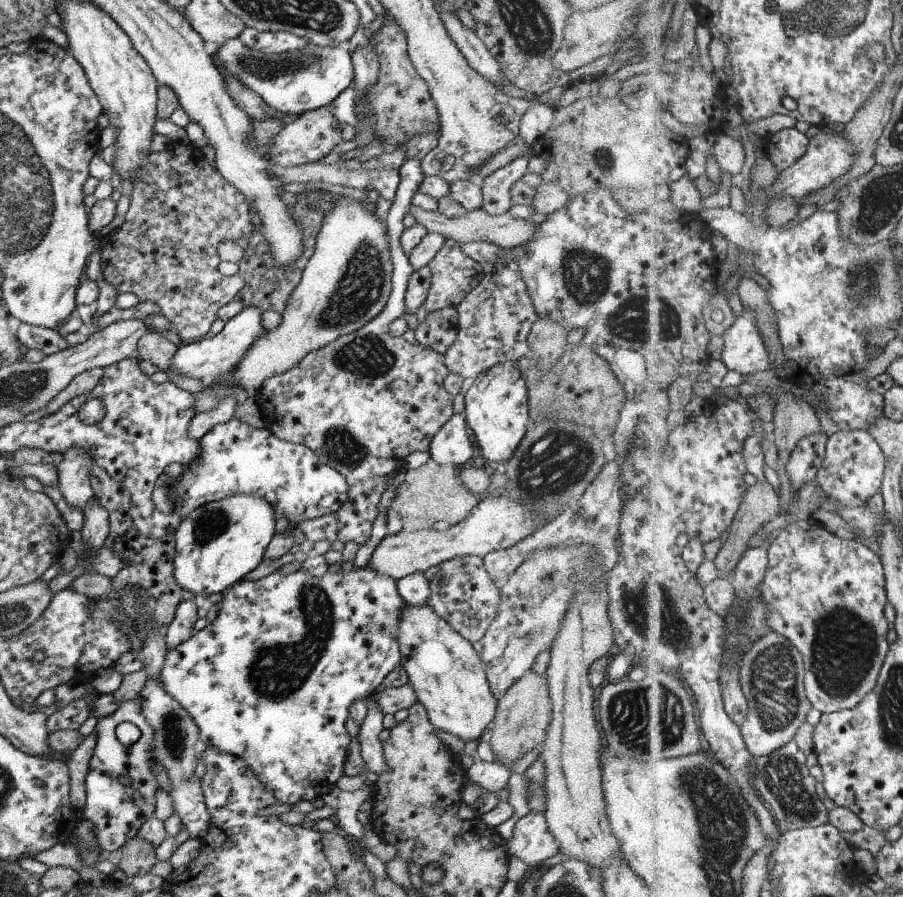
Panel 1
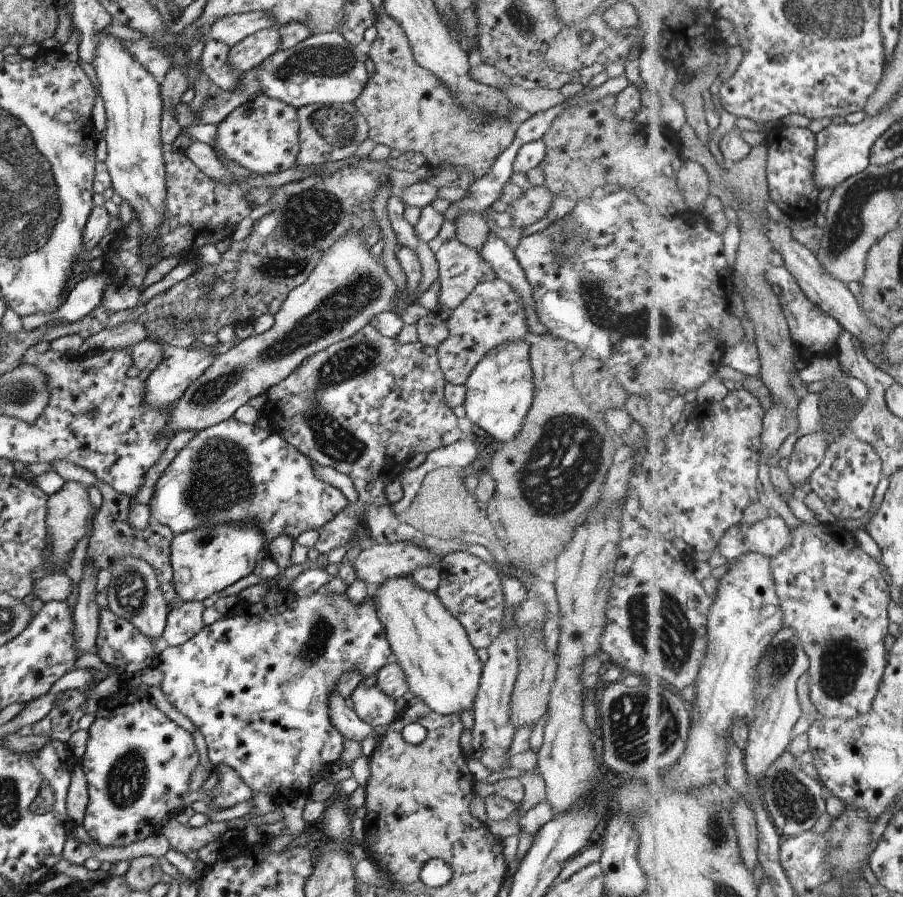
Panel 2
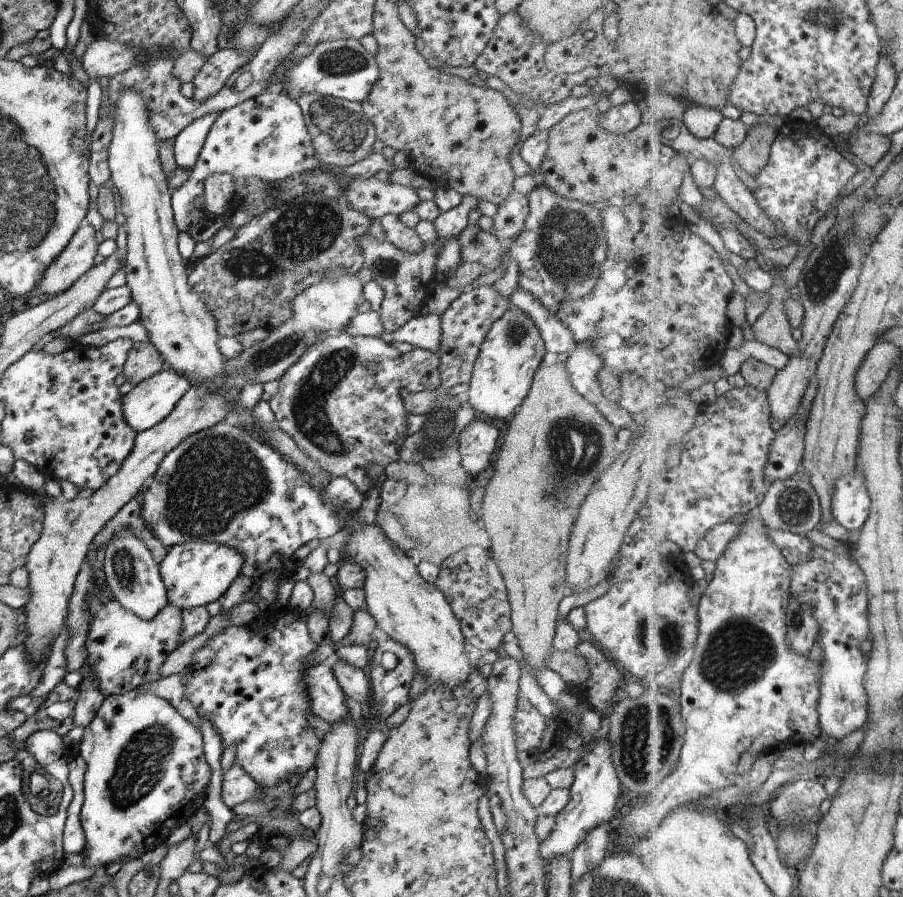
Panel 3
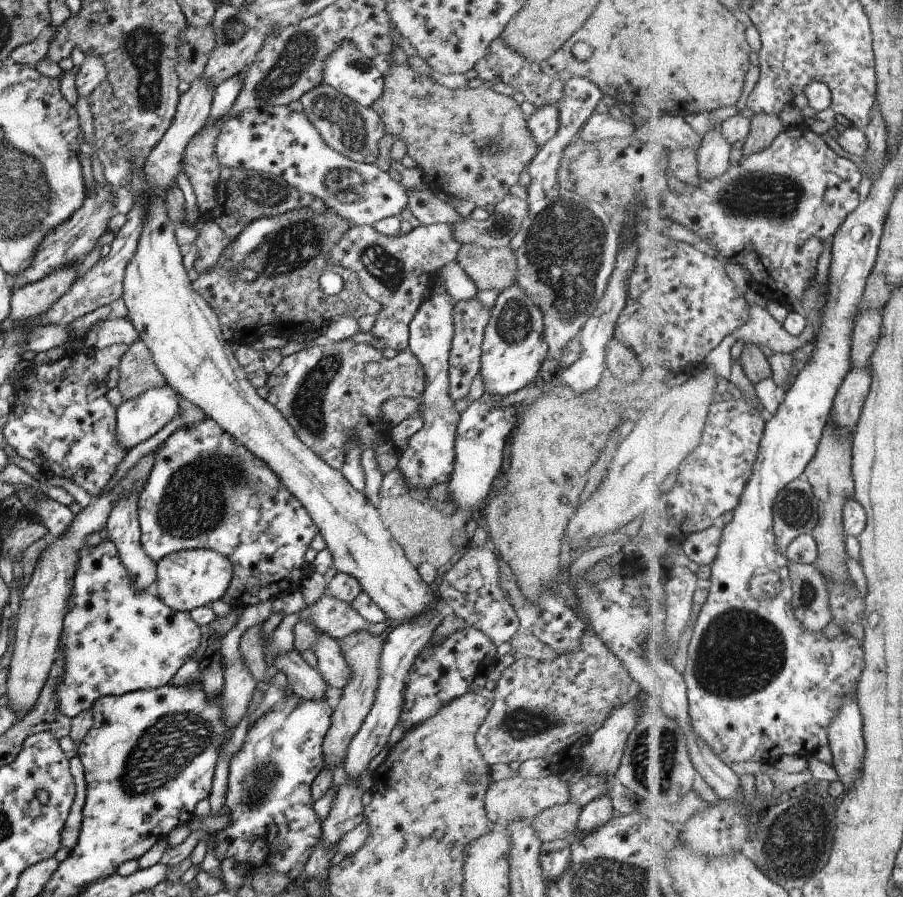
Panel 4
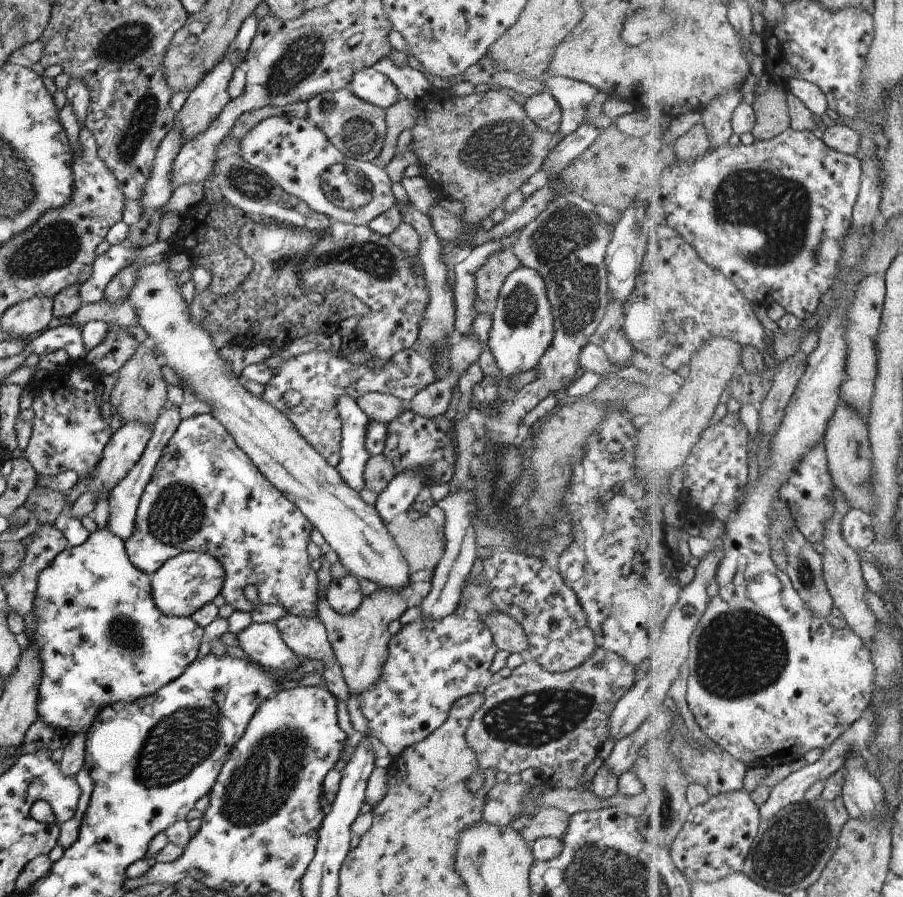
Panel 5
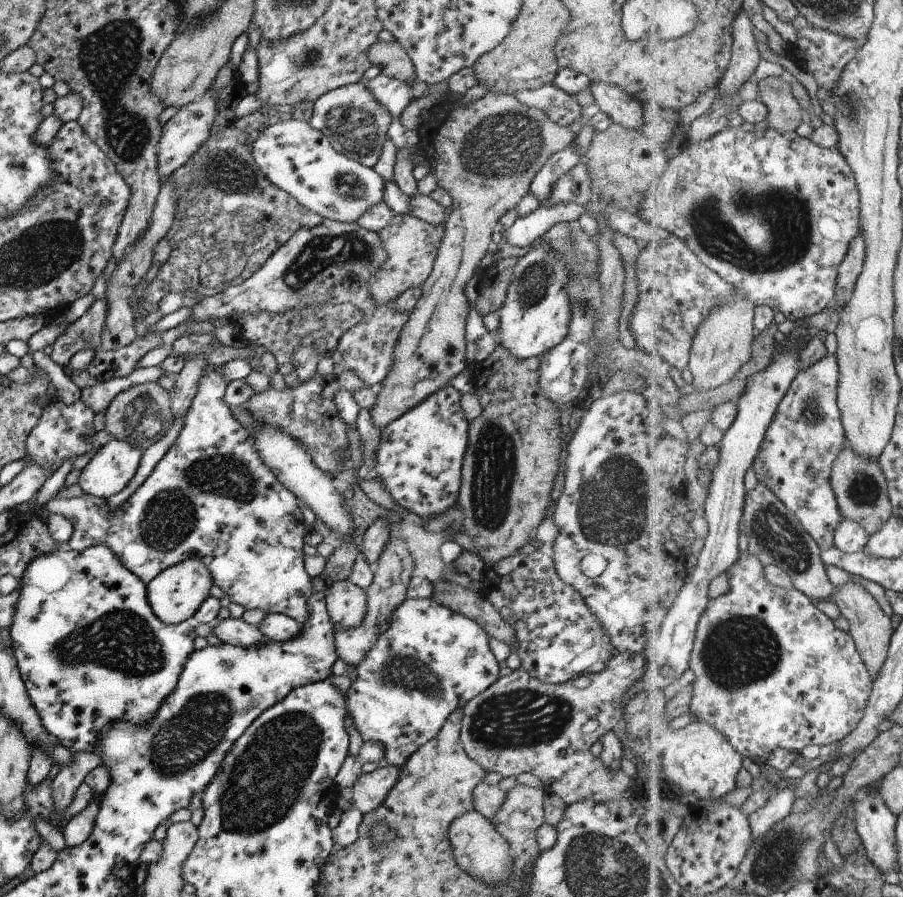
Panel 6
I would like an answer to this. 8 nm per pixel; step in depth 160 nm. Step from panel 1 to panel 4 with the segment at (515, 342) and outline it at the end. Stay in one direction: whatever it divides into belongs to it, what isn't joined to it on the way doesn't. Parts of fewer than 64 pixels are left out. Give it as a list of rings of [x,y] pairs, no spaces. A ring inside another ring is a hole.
[[[471,298],[471,300],[459,300],[455,302],[451,316],[453,316],[453,337],[448,353],[447,396],[454,402],[465,398],[474,376],[478,374],[479,356],[481,355],[480,345],[490,316],[490,310],[485,309],[477,298]]]

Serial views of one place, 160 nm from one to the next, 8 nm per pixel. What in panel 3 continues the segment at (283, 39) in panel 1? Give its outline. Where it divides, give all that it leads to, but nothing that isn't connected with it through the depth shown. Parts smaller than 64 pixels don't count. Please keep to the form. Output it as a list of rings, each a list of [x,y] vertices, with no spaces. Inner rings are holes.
[[[221,49],[210,54],[203,66],[195,73],[194,78],[190,80],[194,86],[190,99],[196,103],[202,103],[217,94],[228,76],[252,56],[235,52],[233,49]]]

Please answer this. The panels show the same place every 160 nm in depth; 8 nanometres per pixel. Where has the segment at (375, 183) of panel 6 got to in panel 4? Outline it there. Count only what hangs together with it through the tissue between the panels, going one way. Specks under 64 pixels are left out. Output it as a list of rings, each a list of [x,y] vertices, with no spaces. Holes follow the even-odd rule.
[[[267,106],[267,108],[251,108],[243,110],[233,118],[227,118],[219,126],[219,134],[213,144],[213,156],[218,167],[231,170],[244,169],[256,171],[281,179],[299,193],[319,198],[329,208],[351,225],[371,225],[387,217],[399,216],[407,206],[407,191],[391,180],[386,172],[381,172],[375,164],[359,164],[344,158],[323,144],[317,130],[308,122],[304,114],[294,112],[284,106]]]

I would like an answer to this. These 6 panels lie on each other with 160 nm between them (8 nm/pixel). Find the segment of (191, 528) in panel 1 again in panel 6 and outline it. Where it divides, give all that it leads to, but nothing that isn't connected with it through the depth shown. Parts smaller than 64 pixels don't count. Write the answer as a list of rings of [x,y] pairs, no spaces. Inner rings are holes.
[[[191,557],[162,570],[146,584],[146,599],[153,614],[166,625],[191,620],[202,600],[209,596],[212,580],[206,566],[197,557]]]

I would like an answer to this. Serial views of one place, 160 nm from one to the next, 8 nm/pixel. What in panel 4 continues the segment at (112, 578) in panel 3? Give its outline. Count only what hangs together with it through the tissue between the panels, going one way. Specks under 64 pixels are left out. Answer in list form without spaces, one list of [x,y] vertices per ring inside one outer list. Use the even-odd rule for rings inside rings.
[[[131,491],[113,503],[106,520],[106,534],[114,542],[118,557],[132,578],[132,585],[139,590],[152,591],[156,564],[150,562],[140,547],[136,503],[138,494],[137,491]]]

